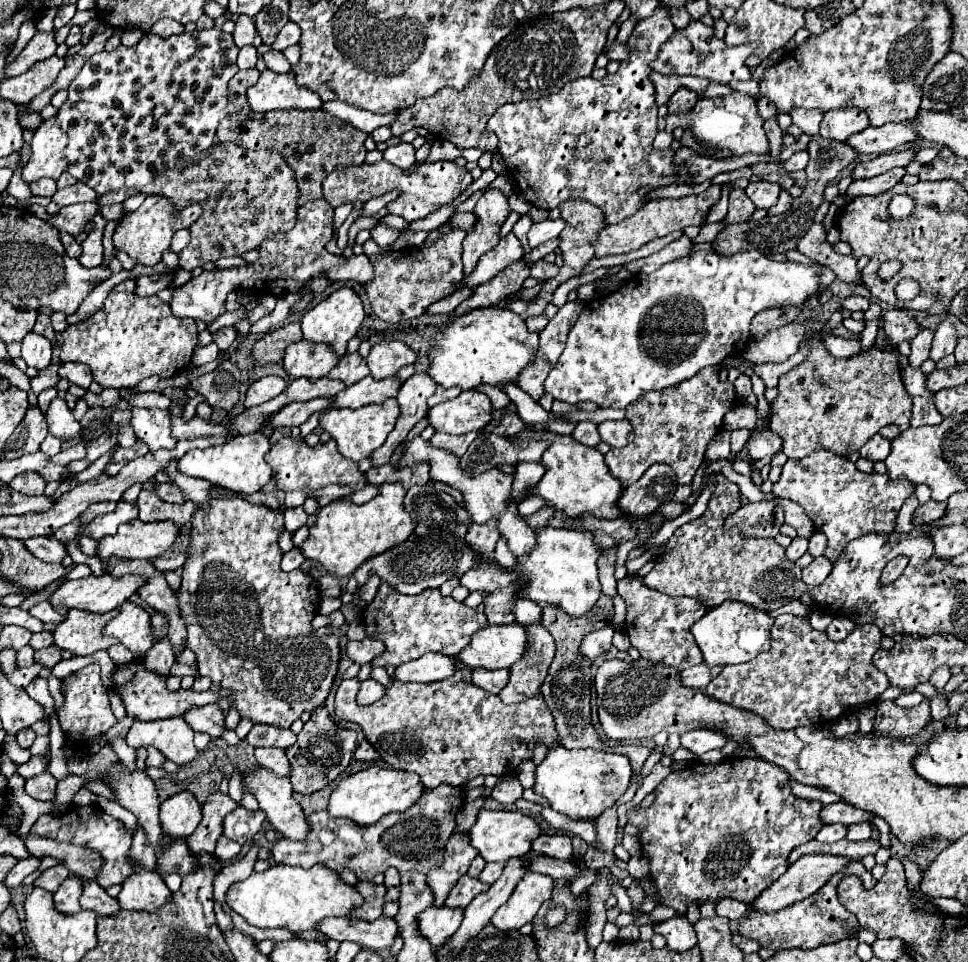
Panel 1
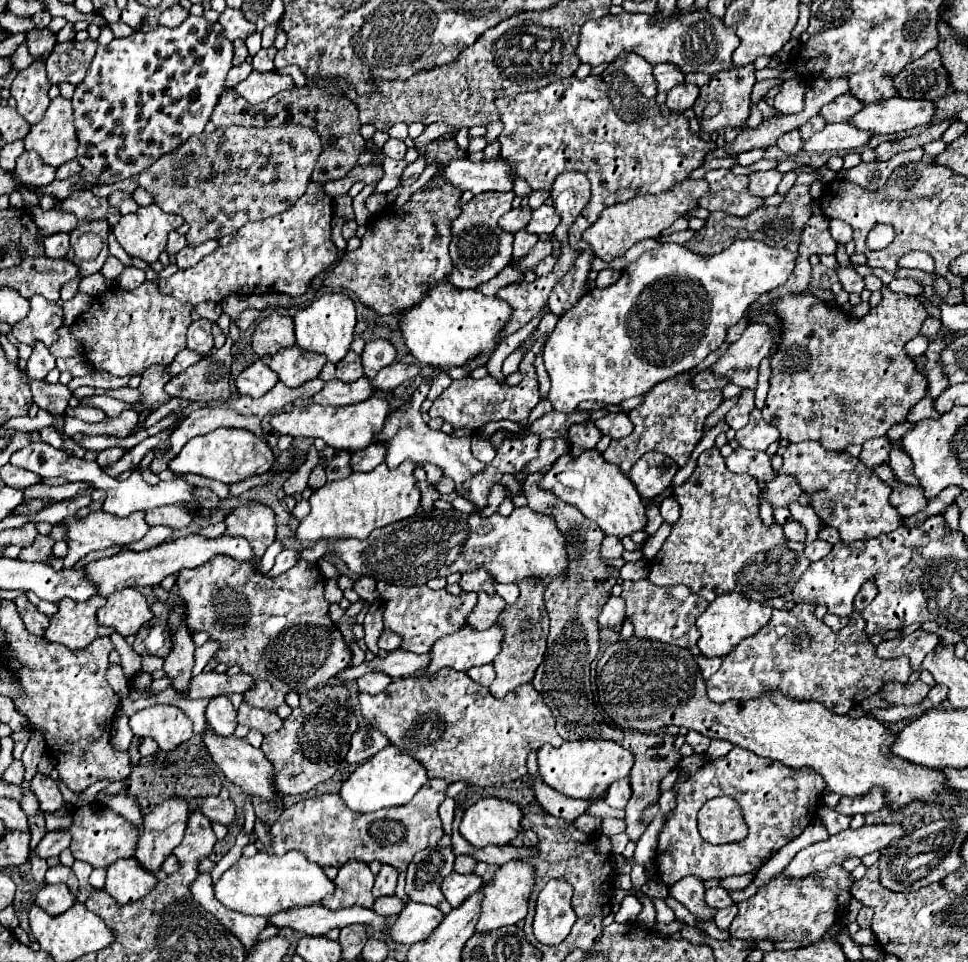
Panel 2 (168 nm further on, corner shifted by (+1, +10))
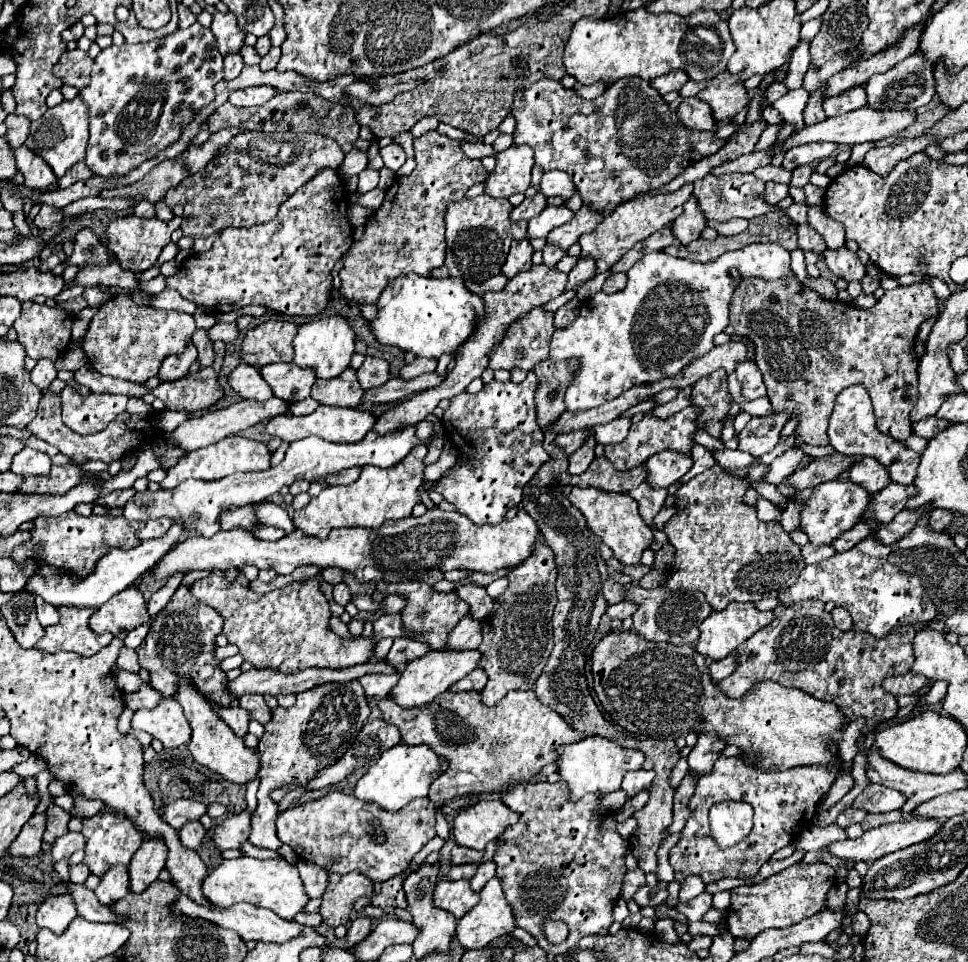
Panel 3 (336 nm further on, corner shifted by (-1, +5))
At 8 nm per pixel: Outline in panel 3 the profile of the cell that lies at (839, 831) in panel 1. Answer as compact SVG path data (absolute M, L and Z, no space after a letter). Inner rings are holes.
M848 806L848 808L838 816L836 824L838 824L840 828L848 828L850 824L862 822L862 818L864 818L864 816L866 816L866 812L864 812L864 810L858 810L858 808L854 808L854 806Z

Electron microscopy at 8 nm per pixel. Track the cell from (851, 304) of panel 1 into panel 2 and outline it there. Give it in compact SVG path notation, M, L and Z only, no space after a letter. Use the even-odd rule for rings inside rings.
M840 267L838 279L840 279L842 289L844 289L846 293L856 293L856 295L860 295L860 293L864 291L864 279L862 279L852 267Z

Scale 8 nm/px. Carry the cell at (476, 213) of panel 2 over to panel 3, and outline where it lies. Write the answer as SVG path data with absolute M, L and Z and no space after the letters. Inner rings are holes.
M488 194L462 198L448 204L444 222L446 222L446 260L440 268L434 268L430 276L446 278L456 276L462 280L484 282L500 274L502 264L506 262L510 242L519 241L527 236L527 221L510 220L512 204L502 198L492 198Z

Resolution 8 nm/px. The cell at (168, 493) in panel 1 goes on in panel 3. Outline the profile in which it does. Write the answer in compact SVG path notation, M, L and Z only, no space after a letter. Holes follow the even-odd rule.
M246 504L240 508L232 508L226 510L222 514L222 530L232 530L232 528L242 528L242 530L256 530L260 526L260 522L256 520L254 514L254 504Z

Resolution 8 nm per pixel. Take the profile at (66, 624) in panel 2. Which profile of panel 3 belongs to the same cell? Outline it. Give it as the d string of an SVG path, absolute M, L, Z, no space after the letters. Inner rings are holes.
M58 606L60 622L44 628L44 636L36 642L36 648L42 652L76 652L80 656L94 656L104 646L110 644L110 634L94 634L88 626L88 618L94 608L74 608L74 606Z

